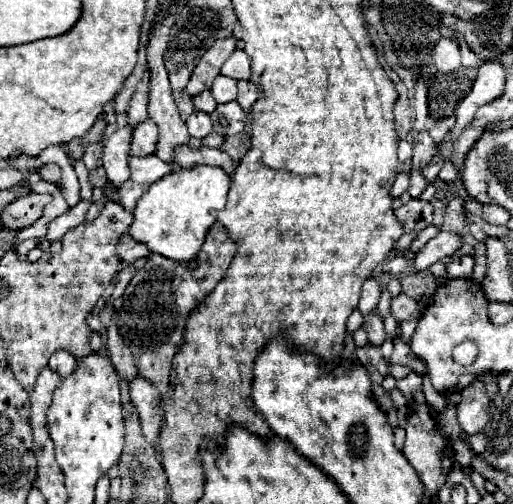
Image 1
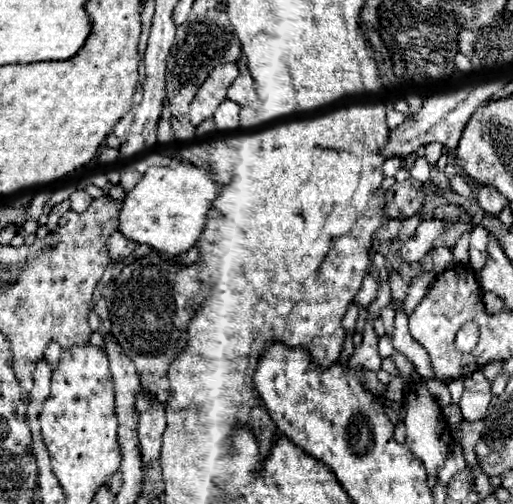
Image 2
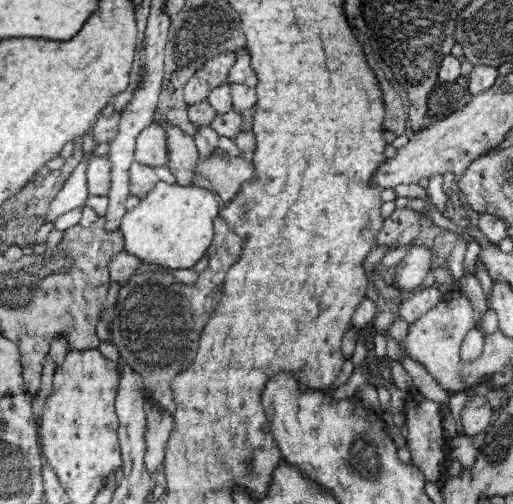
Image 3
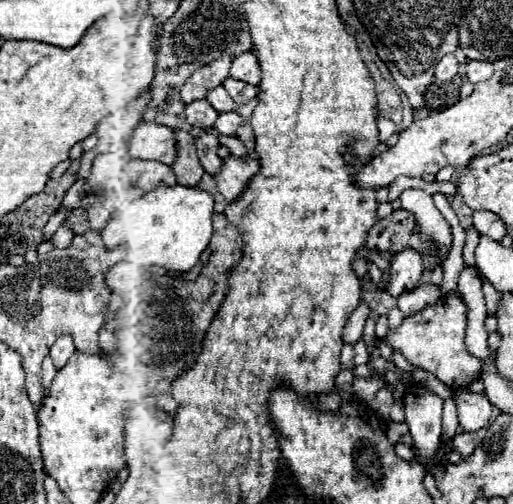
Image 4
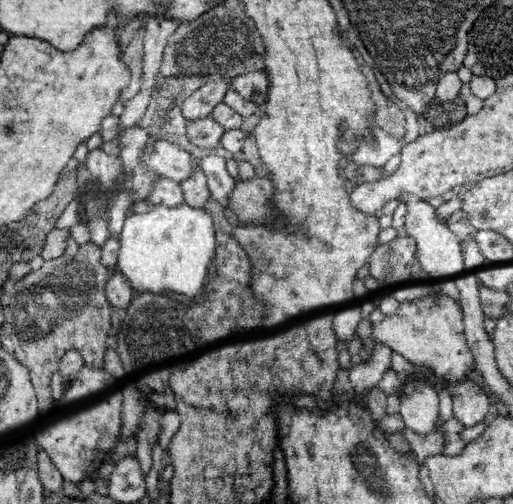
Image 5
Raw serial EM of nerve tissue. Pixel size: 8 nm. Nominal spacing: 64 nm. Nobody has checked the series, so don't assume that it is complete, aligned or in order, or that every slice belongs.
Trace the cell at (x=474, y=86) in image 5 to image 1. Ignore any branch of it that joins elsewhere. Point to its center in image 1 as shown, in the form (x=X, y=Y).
(x=490, y=84)

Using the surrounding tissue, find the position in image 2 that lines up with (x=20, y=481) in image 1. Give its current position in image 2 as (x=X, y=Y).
(x=18, y=485)

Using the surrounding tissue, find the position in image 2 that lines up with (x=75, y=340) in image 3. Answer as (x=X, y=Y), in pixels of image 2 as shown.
(x=70, y=334)

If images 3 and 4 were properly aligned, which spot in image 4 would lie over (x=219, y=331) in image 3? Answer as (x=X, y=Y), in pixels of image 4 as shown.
(x=218, y=326)

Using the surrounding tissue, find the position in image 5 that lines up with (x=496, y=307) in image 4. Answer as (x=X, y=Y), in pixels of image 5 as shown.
(x=493, y=302)

